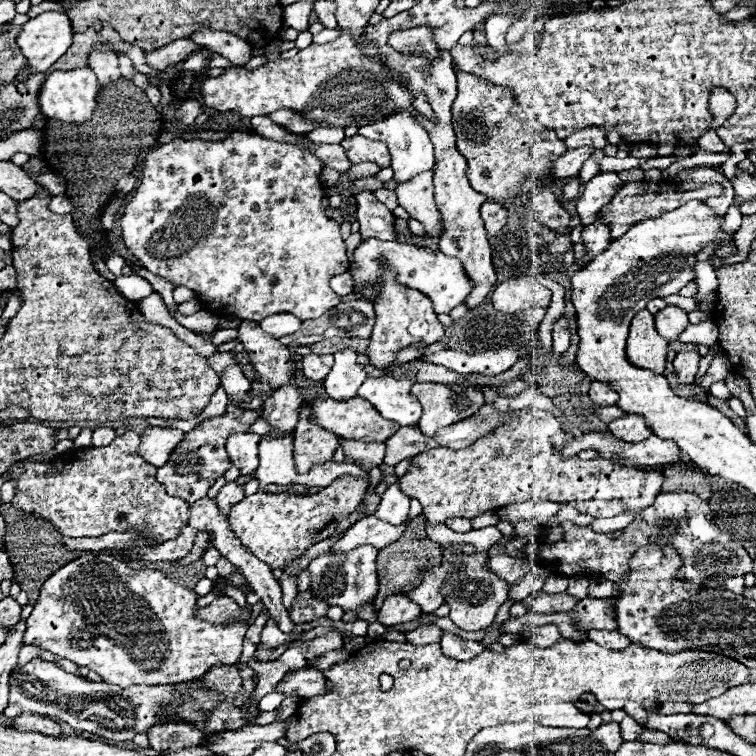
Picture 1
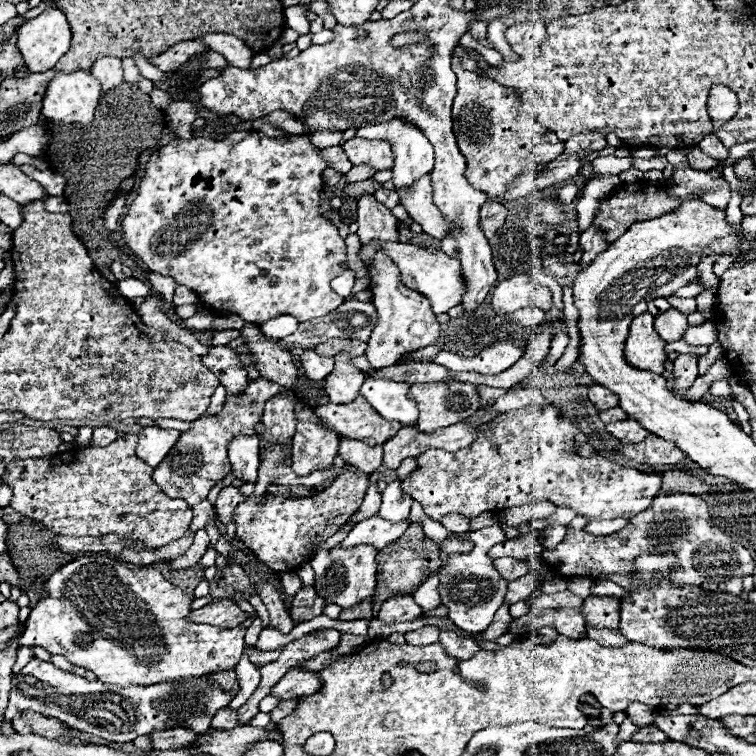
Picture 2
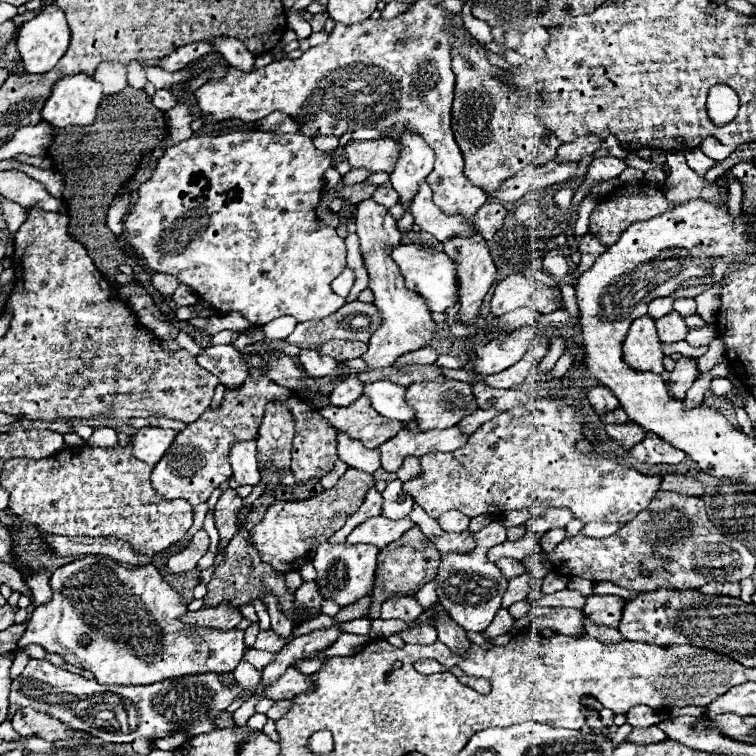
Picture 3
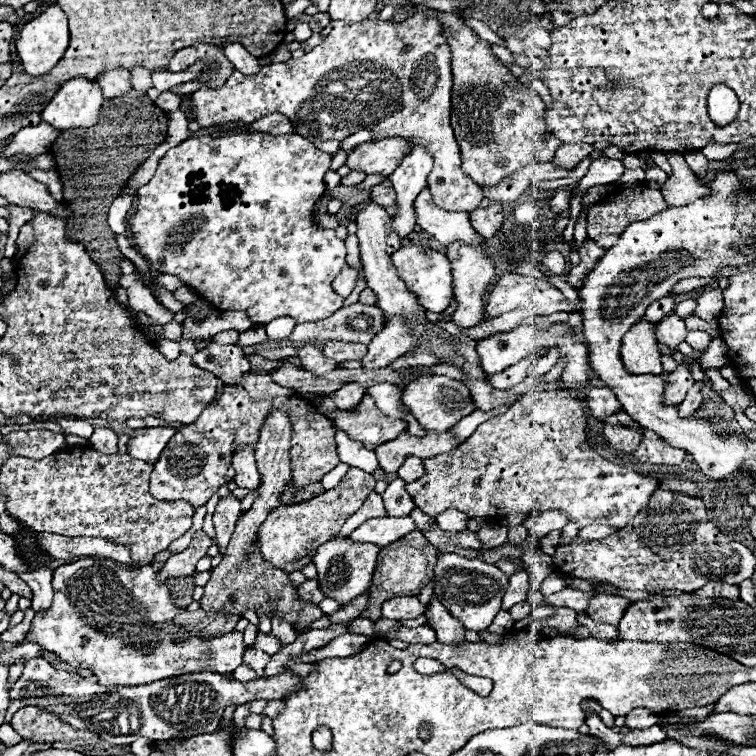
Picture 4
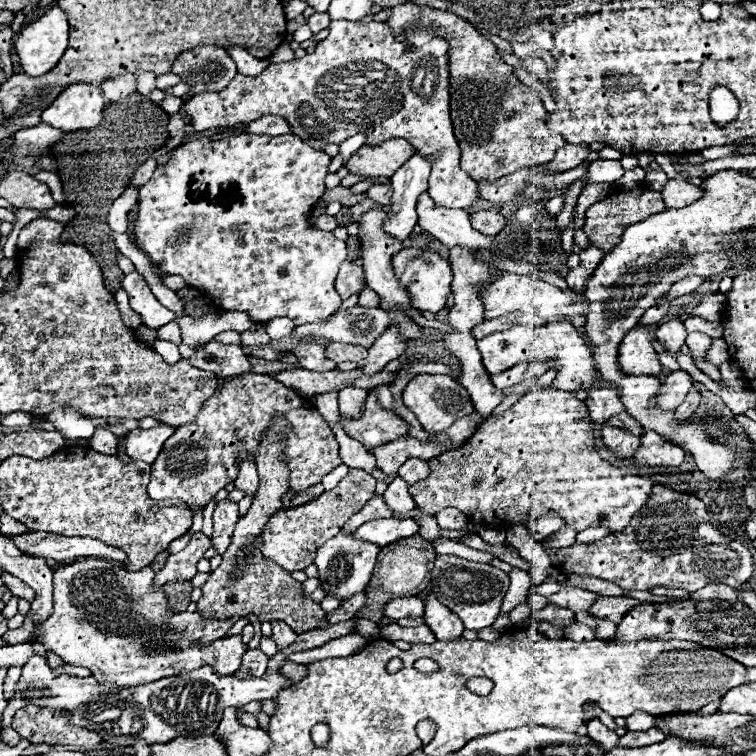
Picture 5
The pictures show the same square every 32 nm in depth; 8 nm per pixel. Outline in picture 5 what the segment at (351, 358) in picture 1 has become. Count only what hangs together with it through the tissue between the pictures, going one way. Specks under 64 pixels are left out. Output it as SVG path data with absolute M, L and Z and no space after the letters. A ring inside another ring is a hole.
M342 388L338 394L338 410L342 416L346 416L348 420L352 420L354 416L362 414L362 404L368 398L368 390L362 388Z

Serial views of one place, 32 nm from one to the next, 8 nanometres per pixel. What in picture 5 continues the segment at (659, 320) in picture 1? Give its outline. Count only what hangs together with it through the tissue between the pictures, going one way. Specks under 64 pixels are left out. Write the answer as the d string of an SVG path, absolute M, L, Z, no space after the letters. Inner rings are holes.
M670 320L666 324L662 324L656 332L658 336L658 342L666 348L666 352L670 356L678 356L680 354L680 348L684 346L684 340L686 340L686 330L684 330L684 324L680 320Z

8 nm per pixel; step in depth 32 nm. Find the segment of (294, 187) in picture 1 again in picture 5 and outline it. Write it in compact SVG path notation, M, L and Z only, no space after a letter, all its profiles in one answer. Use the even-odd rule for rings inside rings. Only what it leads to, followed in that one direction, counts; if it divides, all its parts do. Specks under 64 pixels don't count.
M238 134L230 136L226 140L212 142L208 138L200 138L188 144L182 144L170 152L168 164L162 168L156 168L154 176L140 188L140 202L138 202L138 214L134 222L134 242L138 248L152 260L156 268L160 268L166 274L176 274L182 276L188 286L200 288L206 292L206 296L222 310L232 310L232 312L246 312L254 322L270 322L272 318L288 316L292 318L298 326L302 324L314 324L320 320L326 320L340 304L342 298L334 290L334 280L338 276L338 268L346 258L346 244L342 240L336 240L332 232L324 230L312 230L308 228L308 218L312 212L312 204L322 196L326 190L324 178L328 174L330 166L330 156L324 152L318 152L304 144L298 136L284 134L284 136L256 136L256 134Z

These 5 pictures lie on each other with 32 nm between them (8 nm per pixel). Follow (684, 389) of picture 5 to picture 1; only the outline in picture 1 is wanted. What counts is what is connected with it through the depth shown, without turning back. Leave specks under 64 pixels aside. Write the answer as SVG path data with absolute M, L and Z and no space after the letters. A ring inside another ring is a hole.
M688 344L688 348L690 348L688 352L678 352L676 360L672 362L678 384L692 384L694 378L696 378L696 372L698 372L700 354L694 350L696 348L694 344Z

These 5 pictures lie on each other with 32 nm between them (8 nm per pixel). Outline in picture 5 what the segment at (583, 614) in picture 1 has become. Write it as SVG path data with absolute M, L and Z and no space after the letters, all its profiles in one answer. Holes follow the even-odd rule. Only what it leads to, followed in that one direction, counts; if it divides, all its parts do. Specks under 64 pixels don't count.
M602 596L592 604L590 614L596 618L612 620L614 624L618 624L622 620L622 616L626 616L626 612L630 612L630 608L634 608L634 604L644 604L644 602L626 598L626 596L620 596L620 598L618 596Z

